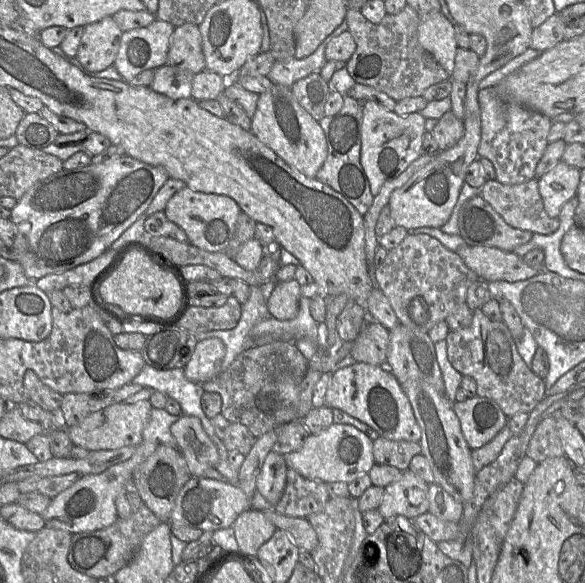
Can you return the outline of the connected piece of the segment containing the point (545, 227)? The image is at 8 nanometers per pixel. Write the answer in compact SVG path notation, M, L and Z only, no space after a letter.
M536 178L518 185L503 185L495 180L487 180L479 190L479 196L513 228L533 234L551 235L560 226L558 217L551 218L546 213Z

